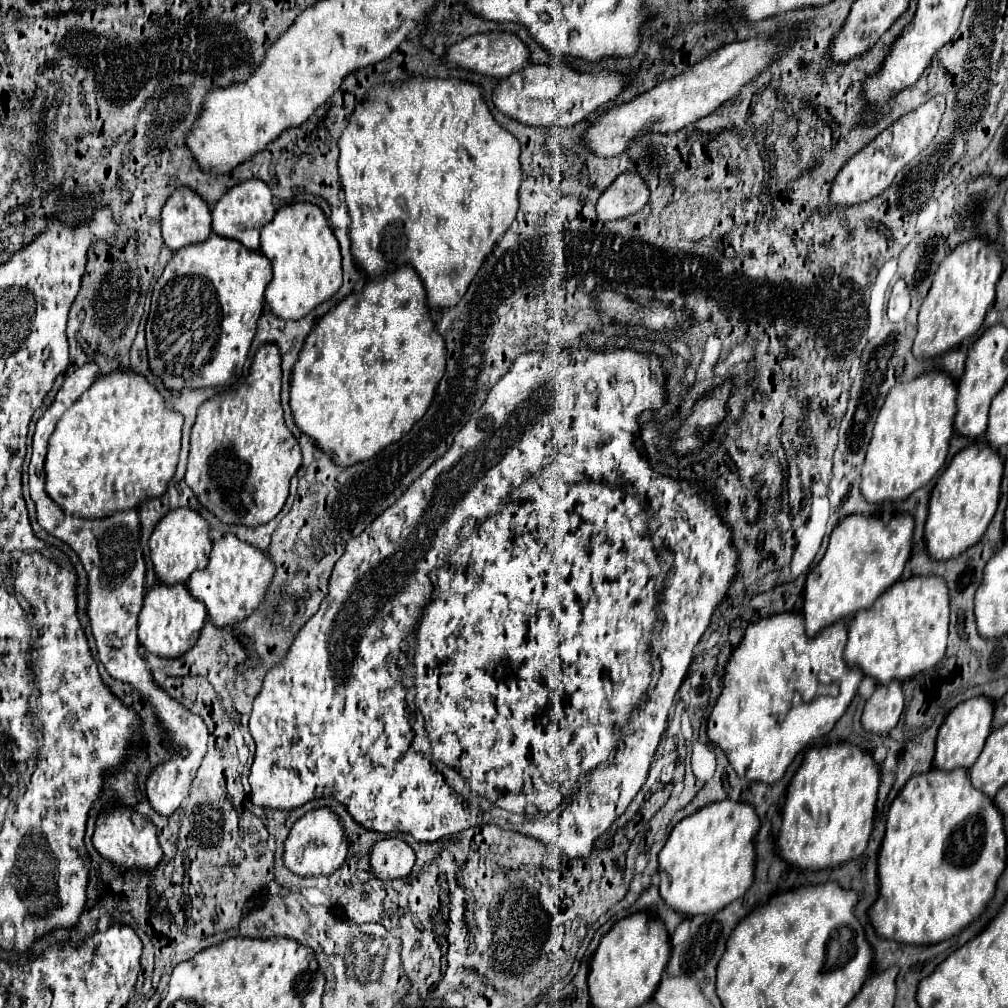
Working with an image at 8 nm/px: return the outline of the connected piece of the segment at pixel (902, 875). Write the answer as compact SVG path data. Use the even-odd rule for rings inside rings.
M957 768L953 772L943 772L943 770L931 770L925 776L917 774L913 778L909 778L909 782L905 784L903 792L895 798L895 802L889 808L889 816L887 816L887 830L885 830L885 838L881 844L881 852L879 852L879 896L877 902L873 904L873 908L869 910L871 922L875 926L875 930L887 938L887 940L895 940L901 944L939 944L945 942L949 938L953 938L955 934L963 932L969 924L973 924L985 910L985 904L989 904L989 900L995 894L995 884L999 880L999 876L1005 870L1005 860L1007 860L1007 846L1005 846L1005 830L1003 830L1003 818L997 812L997 808L993 806L993 800L989 800L985 794L981 794L981 790L973 788L967 770Z

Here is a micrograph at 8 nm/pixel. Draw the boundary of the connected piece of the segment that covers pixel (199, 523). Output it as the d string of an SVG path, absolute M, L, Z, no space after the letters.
M175 508L169 510L155 526L151 538L151 562L155 566L155 574L163 584L177 584L185 582L193 570L207 566L207 558L211 552L211 538L209 538L209 524L207 520L193 508Z

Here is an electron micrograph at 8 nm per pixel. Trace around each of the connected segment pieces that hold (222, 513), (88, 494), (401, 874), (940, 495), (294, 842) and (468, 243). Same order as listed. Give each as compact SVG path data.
M265 344L253 356L249 376L237 390L219 392L197 412L191 432L191 450L185 482L197 500L225 524L261 526L275 518L289 494L289 480L301 466L301 450L295 436L285 426L281 408L281 356L277 346Z
M113 370L93 382L93 386L61 416L49 440L45 458L45 486L65 516L103 518L117 510L137 508L145 498L161 496L175 474L181 448L183 416L169 410L159 390L139 372Z
M387 838L373 846L369 854L369 866L375 878L385 882L395 882L399 878L407 878L415 864L415 852L403 840Z
M977 440L955 454L949 468L939 476L929 500L931 504L929 504L929 518L925 526L925 542L933 558L937 560L953 558L953 554L961 554L961 550L967 550L973 542L977 542L977 538L981 538L981 534L985 534L997 510L997 502L1001 494L1001 478L1003 478L1003 460L987 440Z
M329 808L307 812L299 818L285 840L285 866L297 876L329 876L339 870L349 854L349 838L339 816Z
M409 76L397 84L379 84L375 86L367 98L355 106L355 112L351 114L345 130L341 132L341 138L337 142L339 146L339 176L341 176L341 186L345 192L345 204L351 216L349 224L349 234L351 234L351 252L355 260L365 268L365 272L375 278L383 272L395 270L401 264L413 264L417 274L423 280L425 292L427 292L427 302L431 308L445 308L457 304L463 294L469 288L469 282L481 268L485 256L491 252L493 244L505 234L507 226L517 214L519 206L519 186L521 186L521 162L519 162L519 142L513 138L511 132L501 128L495 118L491 116L485 100L483 100L483 90L477 84L471 82L451 82L451 80L439 80L439 78L425 78L425 76Z

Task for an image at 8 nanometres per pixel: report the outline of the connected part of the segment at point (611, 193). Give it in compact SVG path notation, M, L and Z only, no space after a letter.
M635 172L617 176L597 202L597 218L601 222L613 222L637 214L649 200L649 190Z

